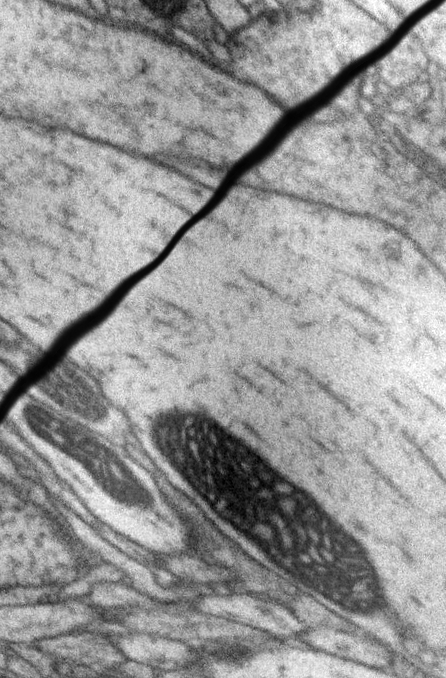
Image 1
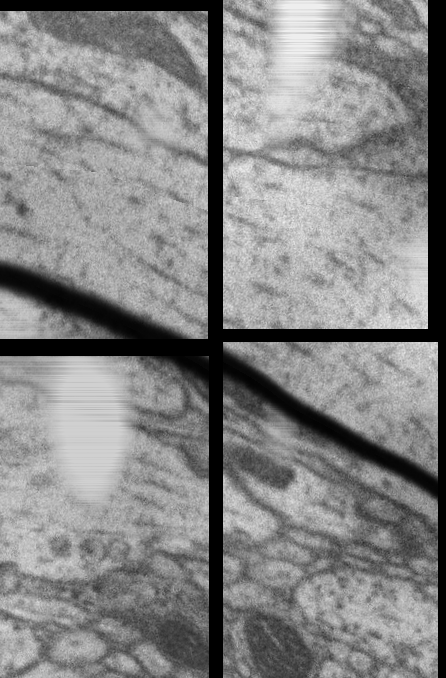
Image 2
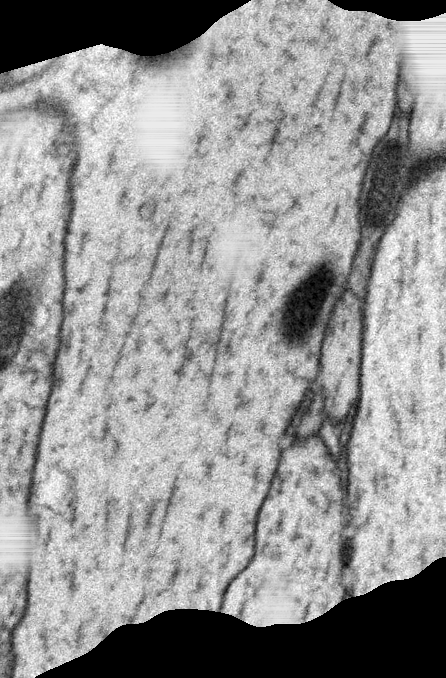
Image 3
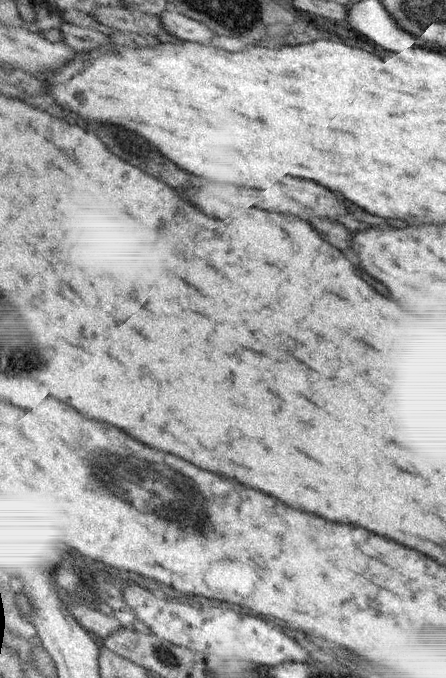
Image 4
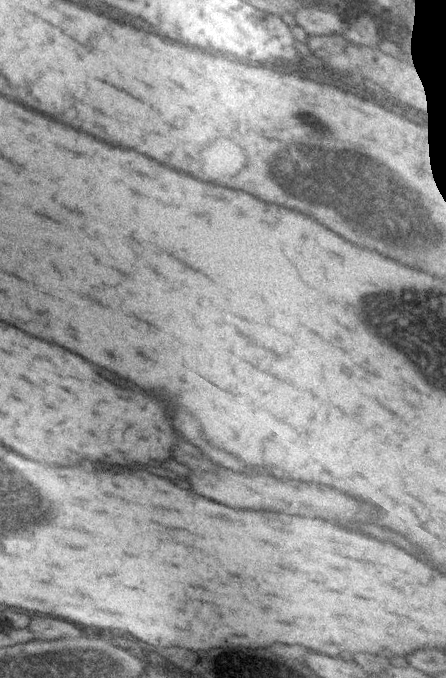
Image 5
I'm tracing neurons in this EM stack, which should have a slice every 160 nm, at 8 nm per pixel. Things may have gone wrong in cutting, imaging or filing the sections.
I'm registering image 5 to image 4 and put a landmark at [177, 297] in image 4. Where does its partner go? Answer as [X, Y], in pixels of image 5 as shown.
[281, 360]

